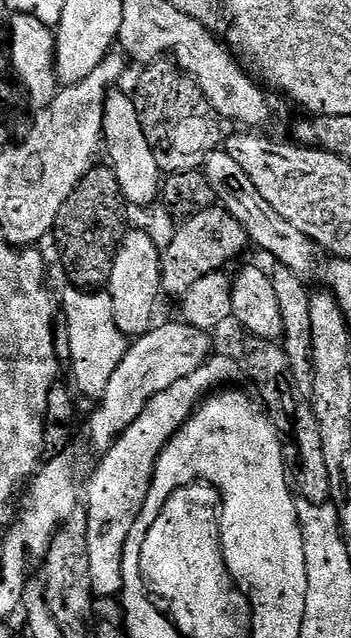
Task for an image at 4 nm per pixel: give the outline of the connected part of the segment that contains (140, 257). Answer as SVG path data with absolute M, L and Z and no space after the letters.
M125 231L116 251L112 273L106 285L112 297L112 313L118 330L129 338L144 336L153 327L152 315L156 312L156 299L162 296L160 285L160 260L162 248L152 241L148 232Z

